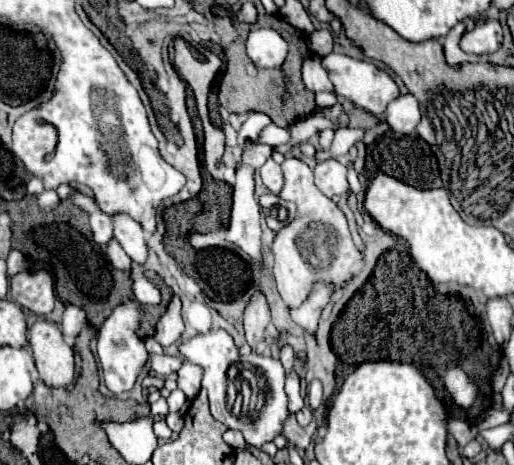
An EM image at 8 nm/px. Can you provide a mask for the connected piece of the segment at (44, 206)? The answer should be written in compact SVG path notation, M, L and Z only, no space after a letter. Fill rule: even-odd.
M45 190L45 192L41 192L41 194L37 196L37 204L39 204L39 208L41 208L43 212L51 212L51 210L57 208L57 204L59 204L59 196L57 196L57 192Z

